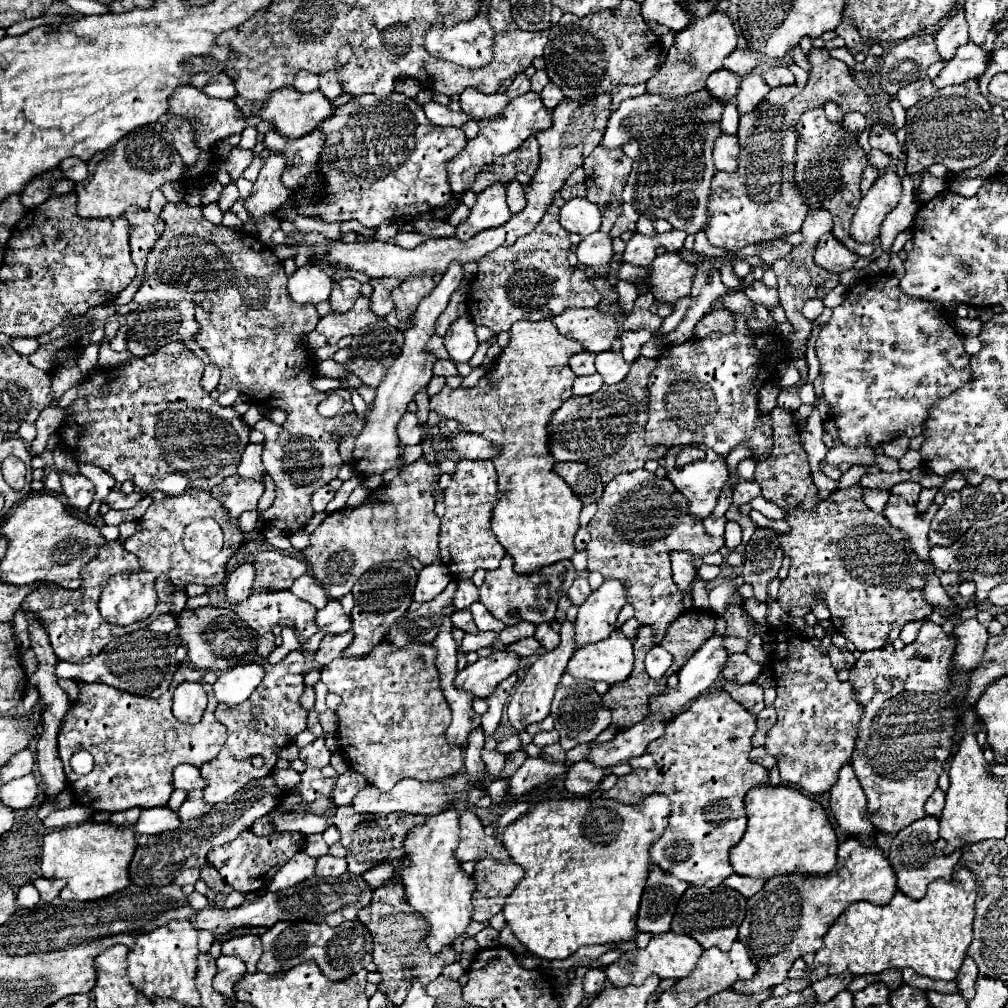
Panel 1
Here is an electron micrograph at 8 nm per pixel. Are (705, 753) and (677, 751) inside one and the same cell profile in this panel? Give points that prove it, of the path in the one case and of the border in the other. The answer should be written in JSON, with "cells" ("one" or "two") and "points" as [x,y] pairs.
{"cells":"one","points":[[691,751]]}

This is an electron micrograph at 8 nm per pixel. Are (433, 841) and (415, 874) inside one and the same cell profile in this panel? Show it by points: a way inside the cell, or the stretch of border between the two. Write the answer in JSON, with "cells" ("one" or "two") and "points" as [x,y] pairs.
{"cells":"one","points":[[425,858]]}

